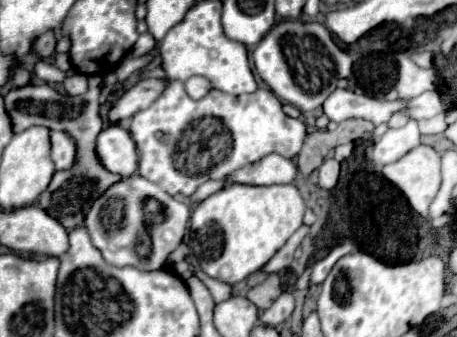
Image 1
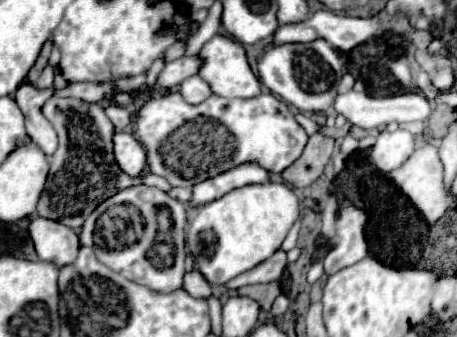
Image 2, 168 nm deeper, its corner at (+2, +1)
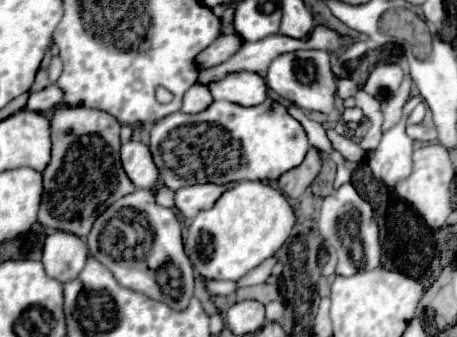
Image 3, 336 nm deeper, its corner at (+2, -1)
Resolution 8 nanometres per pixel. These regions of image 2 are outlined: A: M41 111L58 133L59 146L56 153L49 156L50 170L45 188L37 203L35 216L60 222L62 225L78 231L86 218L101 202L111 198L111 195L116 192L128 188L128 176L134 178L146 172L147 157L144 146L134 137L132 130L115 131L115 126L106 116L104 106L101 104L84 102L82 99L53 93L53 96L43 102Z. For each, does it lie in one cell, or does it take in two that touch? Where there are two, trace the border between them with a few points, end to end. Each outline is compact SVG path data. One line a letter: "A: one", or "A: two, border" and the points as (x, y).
A: two, border (115, 131), (111, 138), (114, 162), (127, 176)

